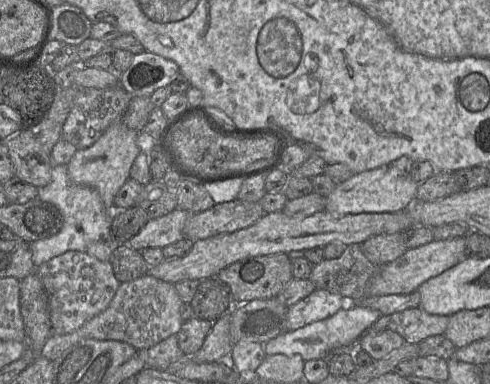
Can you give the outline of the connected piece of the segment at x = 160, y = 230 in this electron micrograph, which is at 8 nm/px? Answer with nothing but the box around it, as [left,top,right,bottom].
[127,208,190,252]

